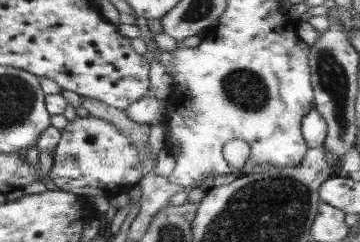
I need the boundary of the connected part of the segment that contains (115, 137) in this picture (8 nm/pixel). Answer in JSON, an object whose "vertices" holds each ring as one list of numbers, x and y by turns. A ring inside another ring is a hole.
{"vertices":[[69,115,69,123,62,130,62,139,53,151,53,166,48,173,59,190,79,196,117,198,129,193,143,179,143,158,125,132,99,117]]}

